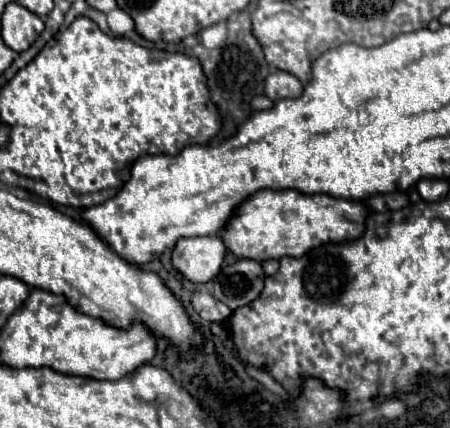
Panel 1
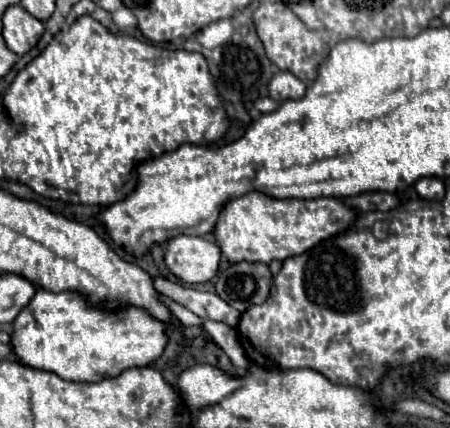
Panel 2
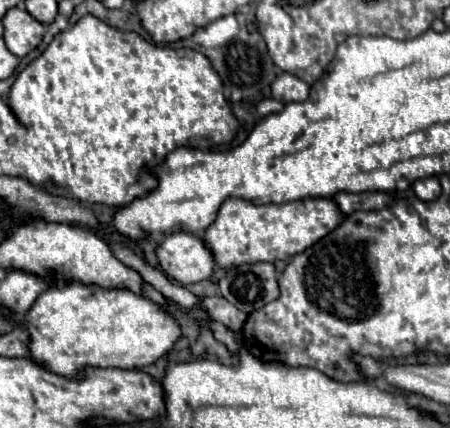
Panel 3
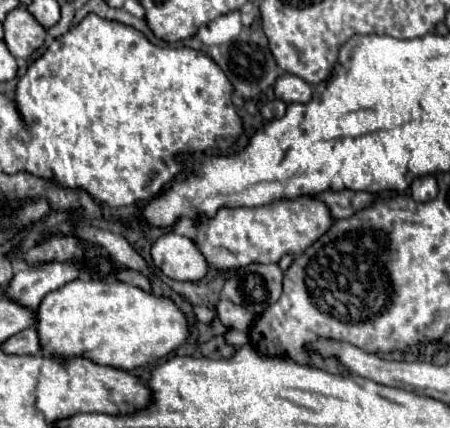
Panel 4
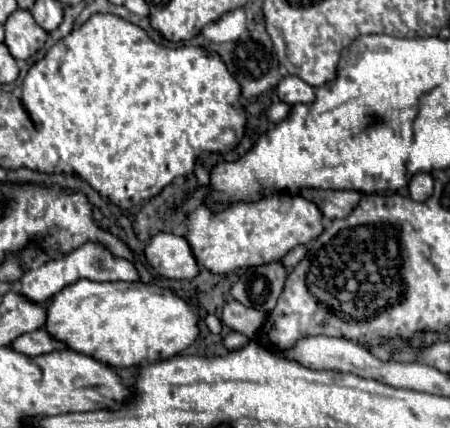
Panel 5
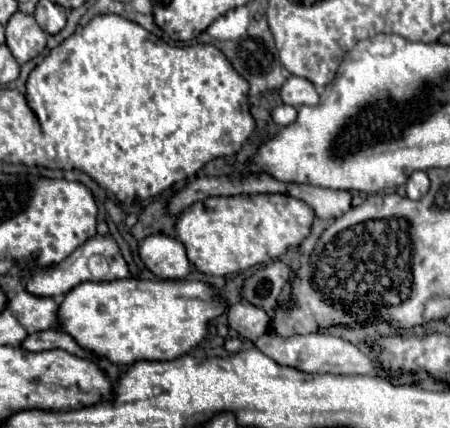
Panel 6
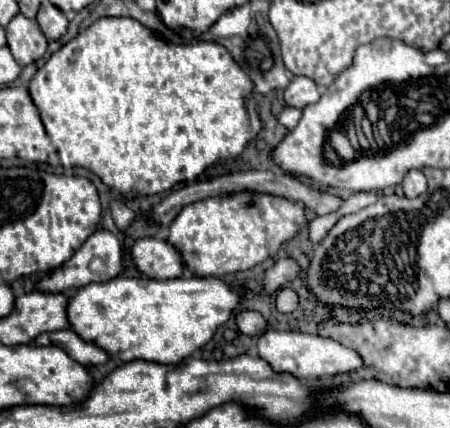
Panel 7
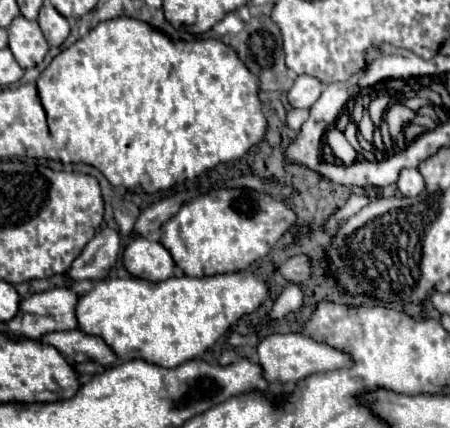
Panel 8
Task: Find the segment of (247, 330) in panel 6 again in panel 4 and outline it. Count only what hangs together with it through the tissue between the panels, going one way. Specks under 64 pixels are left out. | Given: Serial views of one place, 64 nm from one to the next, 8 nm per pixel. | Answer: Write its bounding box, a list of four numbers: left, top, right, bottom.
[216,298,256,332]

